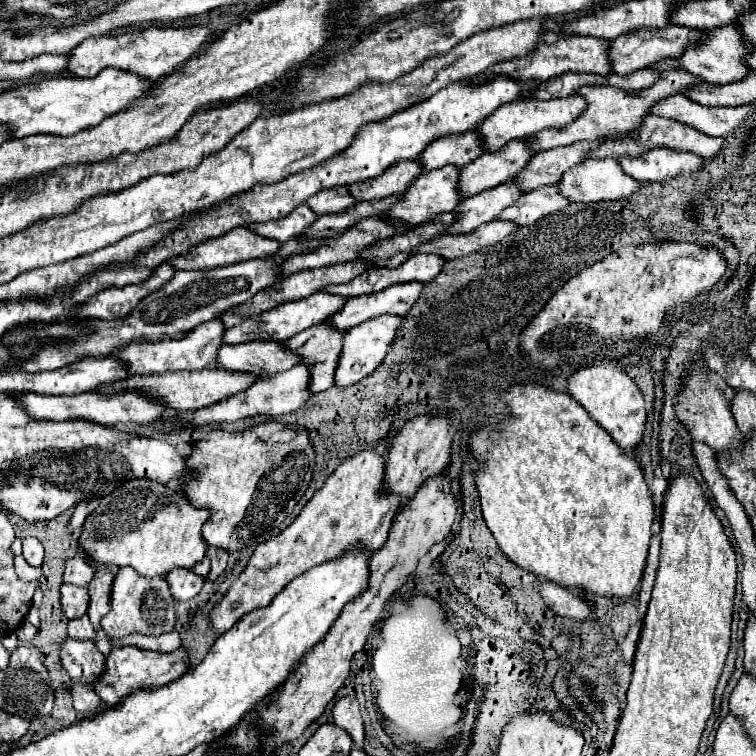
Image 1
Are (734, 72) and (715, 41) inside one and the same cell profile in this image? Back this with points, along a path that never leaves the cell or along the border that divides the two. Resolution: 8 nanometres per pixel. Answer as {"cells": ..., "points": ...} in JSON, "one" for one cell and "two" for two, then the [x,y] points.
{"cells":"one","points":[[726,55]]}

